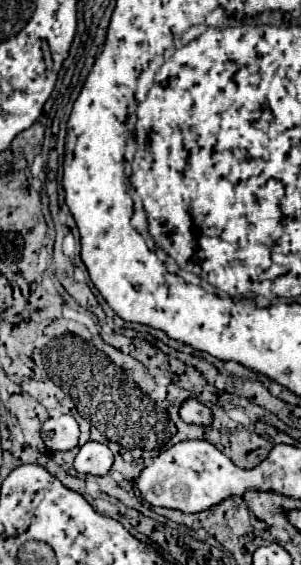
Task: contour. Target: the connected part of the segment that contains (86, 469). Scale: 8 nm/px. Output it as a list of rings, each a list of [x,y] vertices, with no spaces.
[[[89,441],[85,443],[73,459],[73,467],[81,475],[105,475],[113,465],[113,453],[107,445]]]

